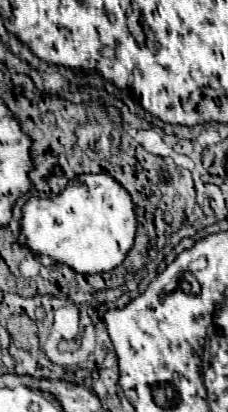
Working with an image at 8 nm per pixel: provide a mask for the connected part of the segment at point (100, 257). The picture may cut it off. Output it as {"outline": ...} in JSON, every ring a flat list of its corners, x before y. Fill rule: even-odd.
{"outline":[[82,174,58,196,32,196,22,206,16,242,38,256,50,256,80,274,110,272,122,264,134,244,136,216,130,194,108,174]]}

